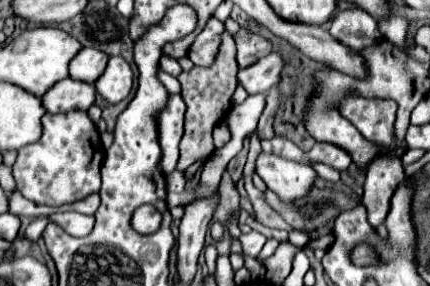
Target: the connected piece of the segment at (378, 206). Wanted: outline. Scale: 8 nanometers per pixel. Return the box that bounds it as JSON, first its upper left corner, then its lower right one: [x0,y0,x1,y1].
[363,156,403,232]

